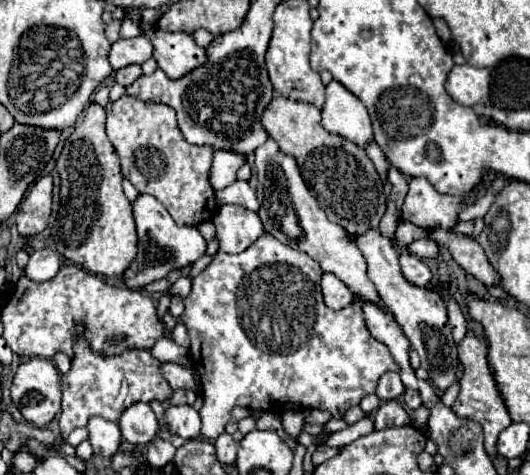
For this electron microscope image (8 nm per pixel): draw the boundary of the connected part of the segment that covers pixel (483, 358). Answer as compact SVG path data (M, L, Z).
M467 333L467 337L463 339L463 343L459 345L459 359L465 367L465 375L461 379L461 391L459 391L459 397L453 405L455 413L459 417L469 417L473 421L479 421L481 427L483 427L483 435L485 435L485 451L489 457L499 457L495 445L497 445L497 437L499 433L511 425L511 417L505 409L505 403L495 387L495 379L489 371L489 365L487 365L487 345L483 339L475 339L473 335Z

